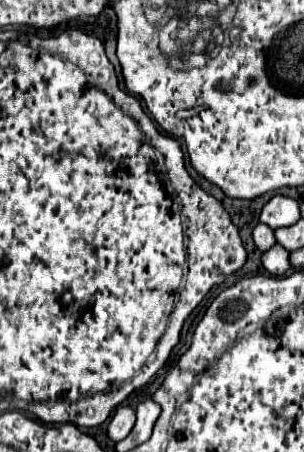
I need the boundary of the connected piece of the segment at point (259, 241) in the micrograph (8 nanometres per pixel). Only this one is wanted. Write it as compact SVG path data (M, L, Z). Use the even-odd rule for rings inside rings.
M259 223L259 225L253 229L253 241L255 241L255 245L257 245L261 251L267 251L267 249L271 249L271 247L277 243L277 239L275 239L275 235L273 235L273 229L267 227L265 223Z

